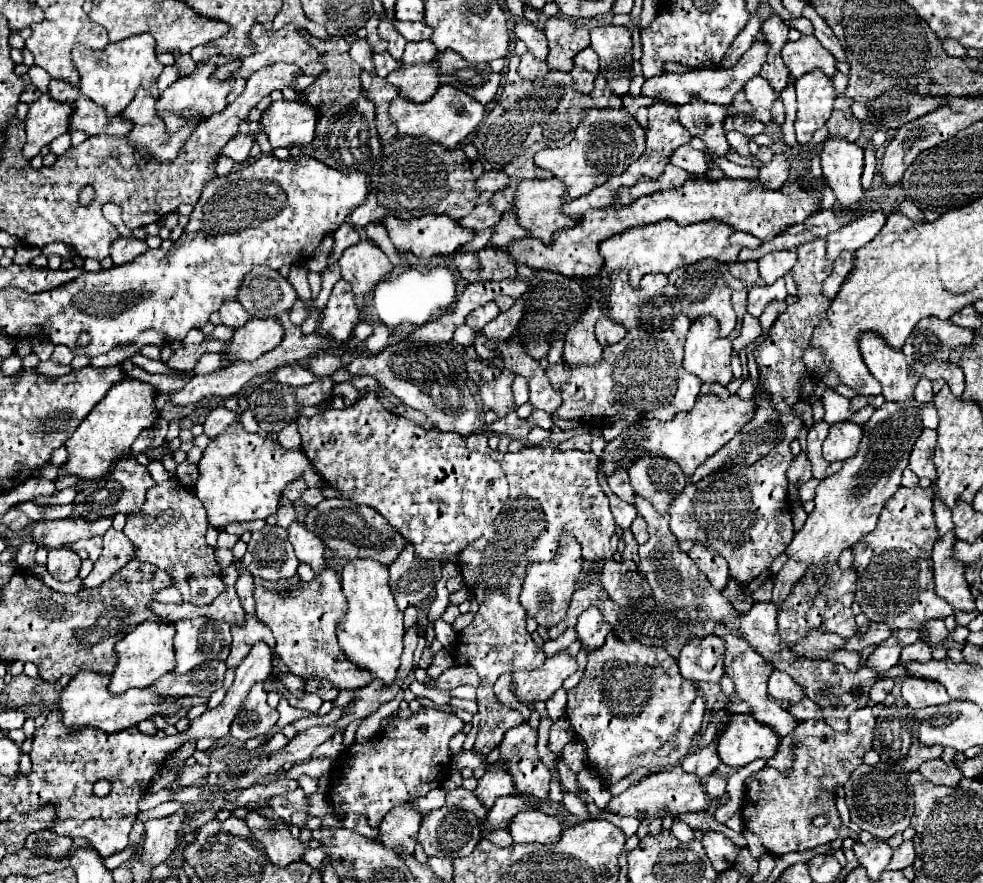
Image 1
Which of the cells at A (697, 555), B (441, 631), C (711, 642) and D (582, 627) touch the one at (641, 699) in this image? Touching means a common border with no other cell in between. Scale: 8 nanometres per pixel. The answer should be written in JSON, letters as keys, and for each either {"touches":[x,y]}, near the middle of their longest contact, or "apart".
{"A":"apart","B":"apart","C":{"touches":[682,675]},"D":{"touches":[603,643]}}

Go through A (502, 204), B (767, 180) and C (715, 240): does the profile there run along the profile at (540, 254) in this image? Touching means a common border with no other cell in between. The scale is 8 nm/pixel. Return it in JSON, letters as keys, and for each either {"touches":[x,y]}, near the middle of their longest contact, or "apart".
{"A":"apart","B":{"touches":[767,188]},"C":{"touches":[683,225]}}

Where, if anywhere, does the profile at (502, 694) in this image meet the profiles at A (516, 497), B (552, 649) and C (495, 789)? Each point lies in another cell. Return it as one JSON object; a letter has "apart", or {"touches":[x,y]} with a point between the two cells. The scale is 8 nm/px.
{"A":{"touches":[502,702]},"B":"apart","C":"apart"}

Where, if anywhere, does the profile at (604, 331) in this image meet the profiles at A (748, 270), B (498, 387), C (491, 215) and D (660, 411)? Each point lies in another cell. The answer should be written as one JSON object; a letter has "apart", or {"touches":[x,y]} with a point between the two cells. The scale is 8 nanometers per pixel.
{"A":"apart","B":"apart","C":"apart","D":{"touches":[617,342]}}

